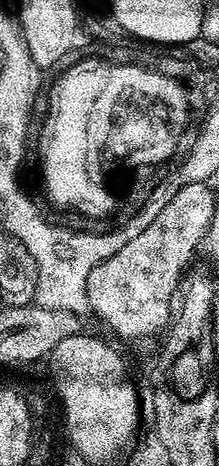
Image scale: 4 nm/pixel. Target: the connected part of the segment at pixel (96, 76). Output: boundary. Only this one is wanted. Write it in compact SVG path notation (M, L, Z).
M85 58L78 61L70 70L59 73L51 85L51 96L49 98L49 110L47 120L44 121L42 155L44 154L44 188L48 191L48 196L60 208L73 208L77 214L83 214L91 218L108 218L113 215L110 211L110 204L104 200L102 188L114 188L114 177L118 174L118 166L114 170L94 170L92 164L80 164L82 160L82 96L100 96L102 88L112 90L112 94L118 94L124 84L132 86L134 90L142 92L152 92L160 98L160 104L170 106L172 116L164 116L170 122L160 122L162 128L182 134L188 125L188 93L185 85L179 80L171 80L157 72L151 72L149 68L139 68L136 64L110 64L107 60L95 58Z

